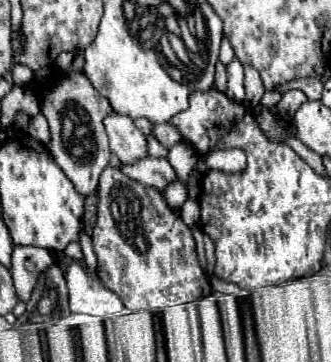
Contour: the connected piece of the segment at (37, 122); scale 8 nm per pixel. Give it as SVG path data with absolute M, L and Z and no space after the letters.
M37 114L31 118L27 134L43 144L49 144L49 126L47 126L47 120L43 118L43 114Z

